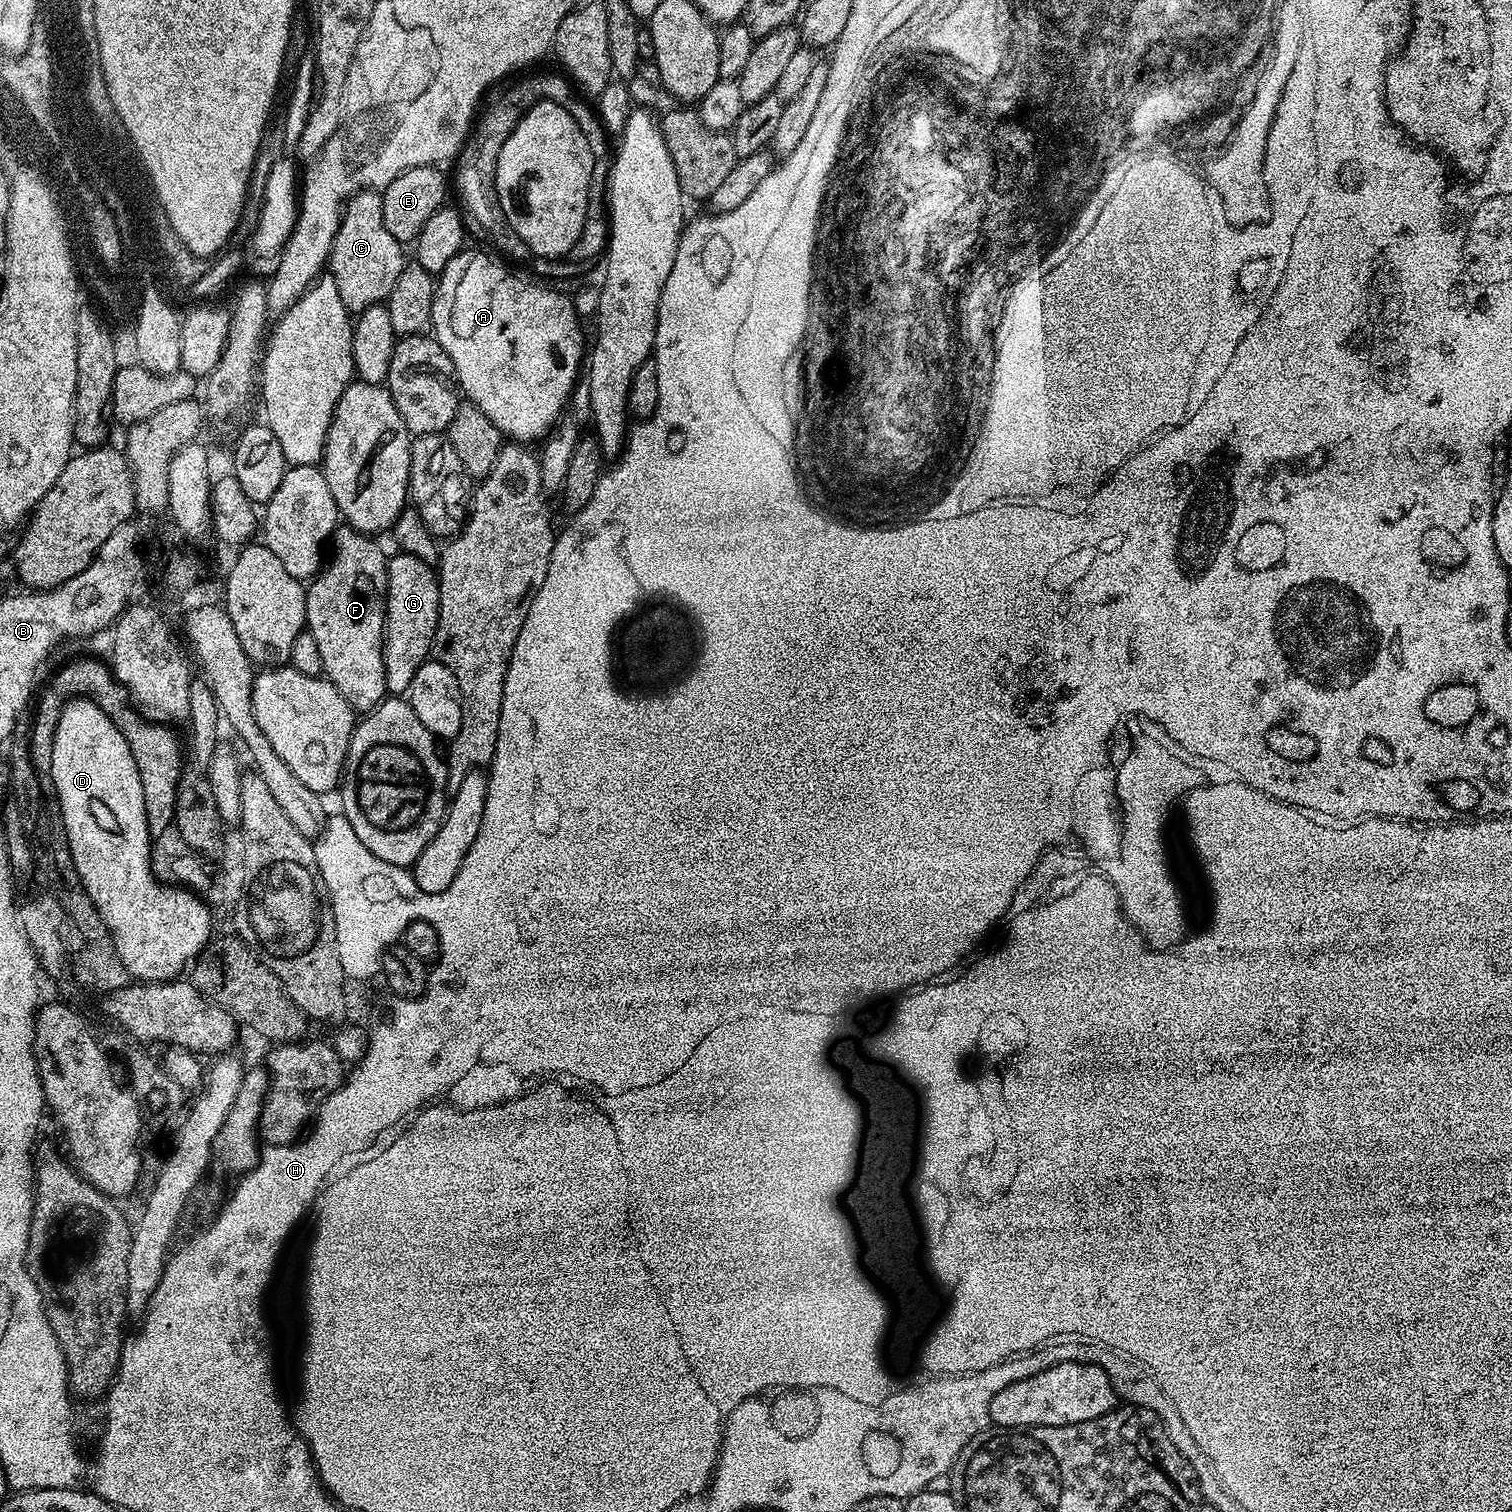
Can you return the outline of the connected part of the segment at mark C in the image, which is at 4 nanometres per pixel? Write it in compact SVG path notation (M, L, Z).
M379 191L359 192L344 205L344 217L340 220L326 268L334 278L334 286L338 286L338 294L342 294L342 302L349 313L359 314L370 306L387 301L406 263L404 248L405 245L386 230Z

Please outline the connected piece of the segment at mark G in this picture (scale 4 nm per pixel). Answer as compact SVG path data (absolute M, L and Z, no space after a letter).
M401 551L395 555L388 561L388 594L384 598L384 669L388 692L404 694L436 642L440 582L437 569L422 558Z

